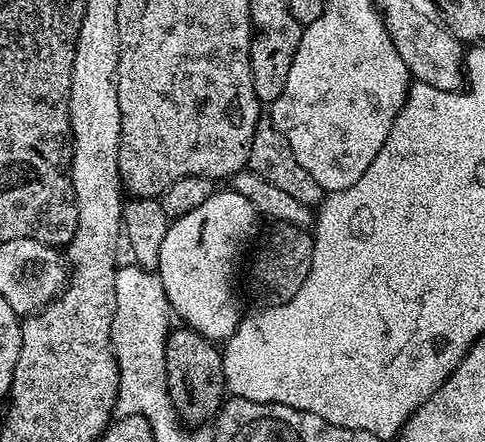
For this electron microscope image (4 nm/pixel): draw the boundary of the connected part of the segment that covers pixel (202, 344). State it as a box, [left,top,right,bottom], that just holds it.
[166,329,226,424]

